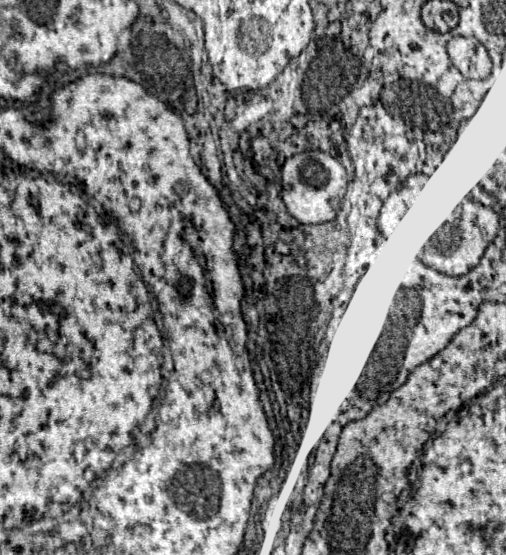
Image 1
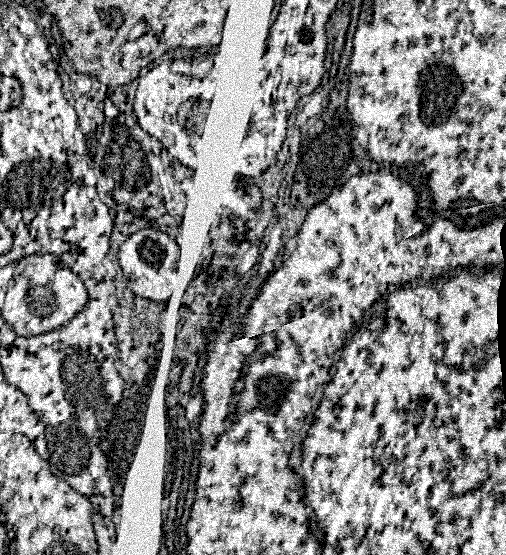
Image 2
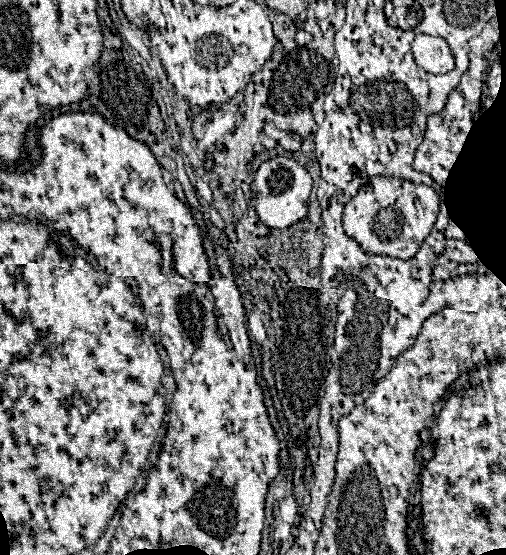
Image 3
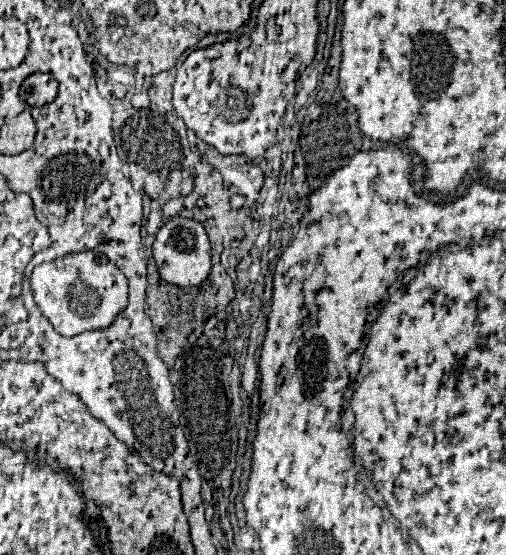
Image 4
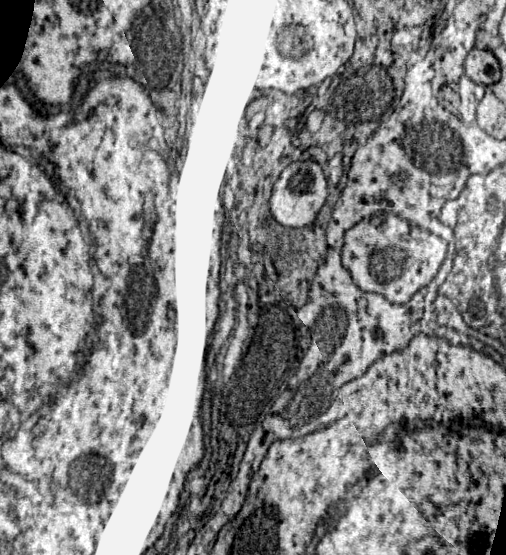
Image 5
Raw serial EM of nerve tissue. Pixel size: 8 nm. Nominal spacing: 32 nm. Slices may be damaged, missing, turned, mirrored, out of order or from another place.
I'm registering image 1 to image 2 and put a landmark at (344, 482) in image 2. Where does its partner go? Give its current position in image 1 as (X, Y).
(116, 382)

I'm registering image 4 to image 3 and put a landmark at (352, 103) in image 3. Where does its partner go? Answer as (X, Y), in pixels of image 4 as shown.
(101, 173)

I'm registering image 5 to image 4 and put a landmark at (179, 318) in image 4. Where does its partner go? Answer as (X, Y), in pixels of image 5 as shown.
(290, 260)

